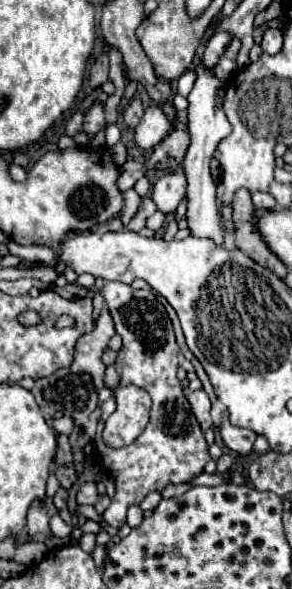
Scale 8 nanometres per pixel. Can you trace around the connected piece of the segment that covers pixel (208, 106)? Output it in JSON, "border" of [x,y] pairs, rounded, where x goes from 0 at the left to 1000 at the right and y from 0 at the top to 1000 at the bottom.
{"border":[[[671,109],[664,122],[671,122],[671,139],[644,163],[644,173],[651,173],[651,183],[644,183],[651,251],[637,255],[637,272],[630,272],[630,292],[644,302],[637,374],[644,374],[644,390],[658,401],[719,404],[747,418],[767,418],[767,384],[760,384],[760,367],[753,367],[753,353],[740,343],[740,312],[719,299],[719,272],[726,272],[726,261],[733,261],[747,241],[795,224],[795,214],[760,187],[760,156],[774,153],[774,146],[733,129],[733,119],[705,115],[699,109]]]}

